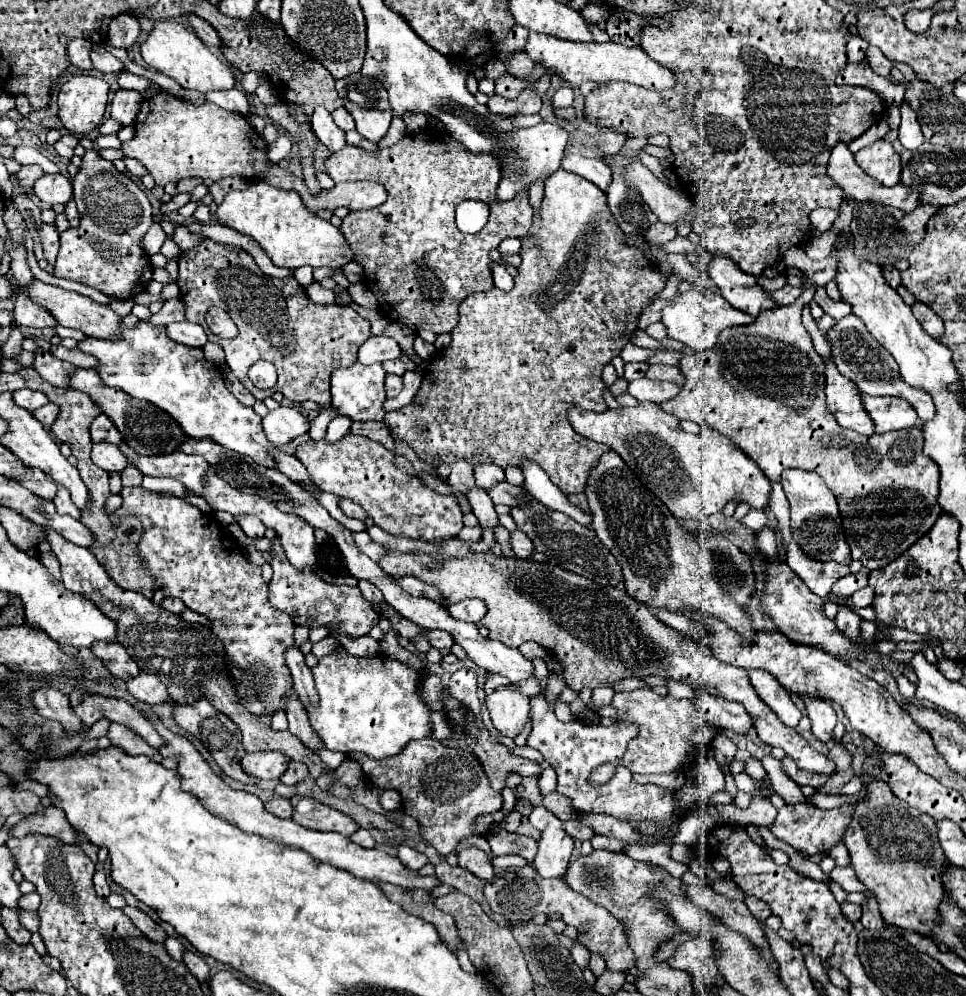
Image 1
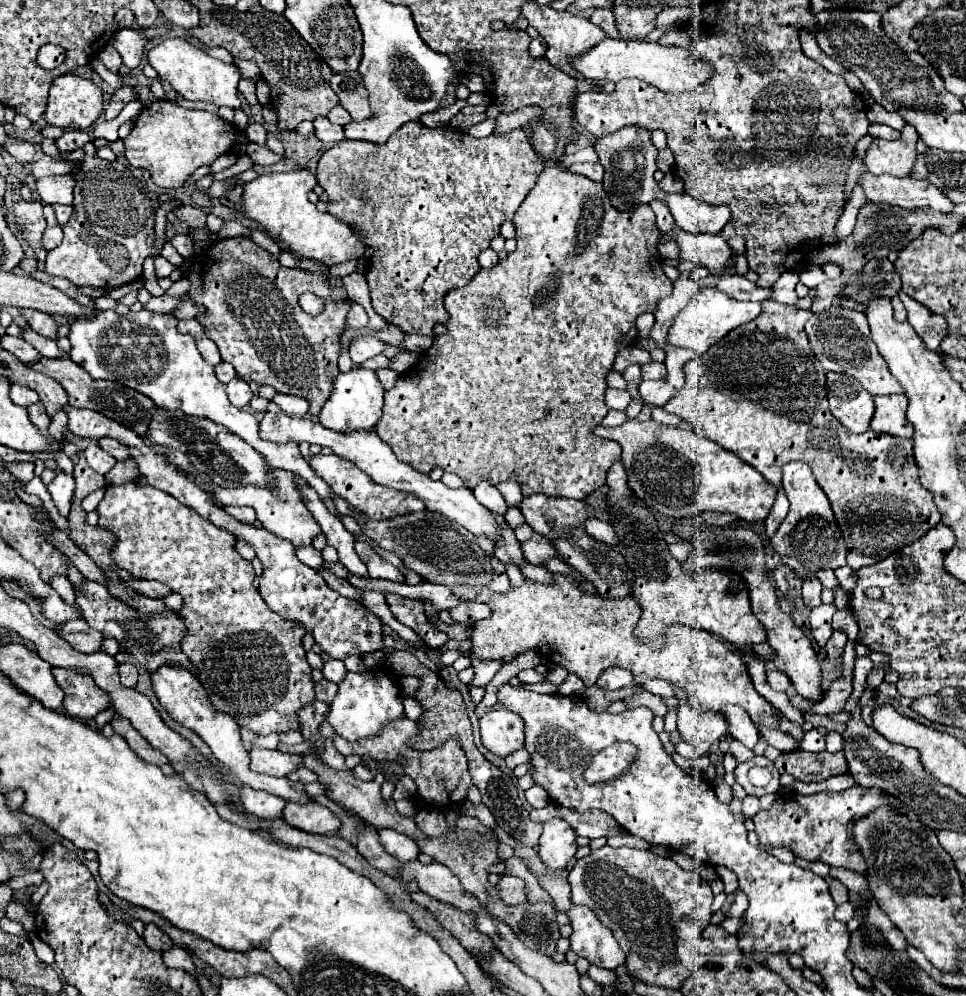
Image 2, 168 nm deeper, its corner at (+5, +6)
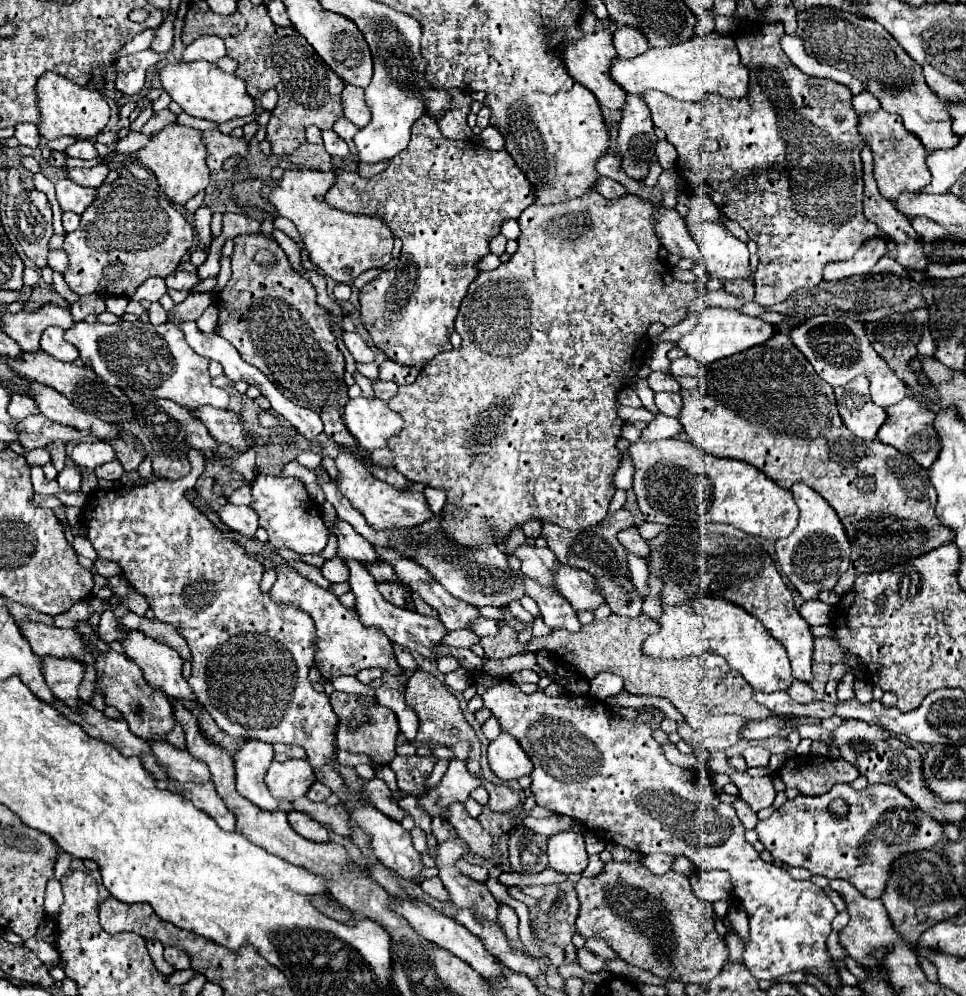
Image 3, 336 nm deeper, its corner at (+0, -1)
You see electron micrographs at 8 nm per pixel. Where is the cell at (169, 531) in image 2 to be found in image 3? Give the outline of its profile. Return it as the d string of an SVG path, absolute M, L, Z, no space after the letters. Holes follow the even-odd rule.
M191 448L187 457L193 464L193 470L185 478L159 478L157 482L151 482L147 486L121 486L117 490L97 488L95 492L91 492L81 512L81 520L87 526L87 538L91 540L99 558L113 560L121 566L123 576L129 580L129 584L147 598L151 610L155 612L155 618L159 622L175 626L177 632L187 640L193 654L193 674L189 678L189 686L195 692L197 702L213 716L219 728L235 738L255 738L271 744L297 744L305 750L305 758L313 770L319 770L323 764L331 762L335 772L343 778L343 784L357 794L343 798L343 802L347 808L351 808L351 820L359 828L363 828L363 832L367 832L375 858L389 870L393 870L399 878L407 882L417 882L425 866L421 862L421 854L413 848L411 834L367 800L367 794L363 792L365 780L355 772L355 768L341 766L337 762L335 728L339 724L339 718L329 704L329 696L315 692L311 682L307 680L315 654L315 626L311 616L307 616L307 612L303 612L295 604L277 604L267 592L261 594L259 584L265 566L243 552L241 544L223 536L207 520L207 516L203 516L183 496L187 490L195 488L197 478L205 469L205 459L198 450Z

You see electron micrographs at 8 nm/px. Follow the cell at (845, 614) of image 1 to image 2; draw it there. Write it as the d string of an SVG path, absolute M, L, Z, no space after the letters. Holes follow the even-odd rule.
M834 629L832 637L830 637L828 643L826 643L826 653L828 653L828 657L832 659L832 663L836 663L836 659L842 657L842 649L844 649L846 641L848 641L846 631L842 631L842 629Z

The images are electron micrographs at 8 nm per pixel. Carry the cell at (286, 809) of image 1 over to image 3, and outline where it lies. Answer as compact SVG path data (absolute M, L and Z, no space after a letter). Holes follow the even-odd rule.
M245 740L235 754L237 792L263 810L291 810L291 802L275 800L263 778L273 760L273 746L261 740Z

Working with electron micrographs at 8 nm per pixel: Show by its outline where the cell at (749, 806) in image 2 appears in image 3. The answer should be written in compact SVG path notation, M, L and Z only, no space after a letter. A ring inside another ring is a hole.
M739 798L739 800L735 800L733 802L733 808L735 808L735 812L737 812L737 816L739 816L739 820L743 822L743 826L745 826L745 830L751 830L751 828L755 828L755 824L759 822L757 820L757 814Z

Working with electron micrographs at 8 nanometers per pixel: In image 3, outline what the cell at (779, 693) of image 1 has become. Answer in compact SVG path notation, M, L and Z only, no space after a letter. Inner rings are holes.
M795 680L795 682L791 684L791 688L787 690L787 694L789 694L795 702L801 702L801 704L807 704L807 702L813 702L813 700L815 700L815 694L813 694L811 686L809 686L809 684L803 684L803 682L799 682L799 680Z

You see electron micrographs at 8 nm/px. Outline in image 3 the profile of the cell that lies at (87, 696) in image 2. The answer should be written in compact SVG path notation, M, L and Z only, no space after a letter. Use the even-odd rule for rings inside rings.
M43 658L43 676L51 692L67 704L69 708L77 710L79 702L79 682L83 680L85 666L77 660L63 660L63 658Z

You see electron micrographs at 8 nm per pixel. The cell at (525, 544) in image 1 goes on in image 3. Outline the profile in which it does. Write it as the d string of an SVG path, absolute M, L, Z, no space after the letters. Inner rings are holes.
M559 564L555 580L557 580L559 592L567 598L567 602L575 610L593 612L595 608L605 604L601 592L595 586L595 578L583 570L579 570L579 568Z

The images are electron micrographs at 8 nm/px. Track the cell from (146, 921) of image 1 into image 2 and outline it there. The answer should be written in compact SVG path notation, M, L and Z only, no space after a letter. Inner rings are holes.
M146 923L144 941L146 941L146 945L150 949L156 949L156 951L166 951L166 949L170 949L174 945L172 939L166 933L162 933L154 923Z

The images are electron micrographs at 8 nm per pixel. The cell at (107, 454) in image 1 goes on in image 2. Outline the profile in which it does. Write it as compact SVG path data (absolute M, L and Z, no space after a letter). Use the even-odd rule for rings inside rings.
M98 443L88 445L88 447L84 449L84 455L86 455L88 465L90 465L94 471L98 471L100 475L106 475L106 473L116 465L116 459L110 457L110 455L106 455L104 449L102 449Z

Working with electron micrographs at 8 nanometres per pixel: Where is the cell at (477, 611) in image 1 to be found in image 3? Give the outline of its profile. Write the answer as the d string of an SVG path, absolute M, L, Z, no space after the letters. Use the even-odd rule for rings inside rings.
M477 618L469 624L469 628L477 634L477 636L495 636L495 632L499 632L499 622L489 620L489 618Z

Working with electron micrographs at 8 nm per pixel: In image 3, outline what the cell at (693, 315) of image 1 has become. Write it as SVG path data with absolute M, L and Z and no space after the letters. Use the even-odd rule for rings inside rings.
M707 308L701 318L699 324L685 334L677 346L681 350L685 350L689 356L693 356L702 366L708 366L711 362L717 362L721 358L729 358L733 354L739 354L747 348L765 344L769 338L773 336L773 326L763 322L761 318L755 316L745 316L739 310L725 310L725 308Z

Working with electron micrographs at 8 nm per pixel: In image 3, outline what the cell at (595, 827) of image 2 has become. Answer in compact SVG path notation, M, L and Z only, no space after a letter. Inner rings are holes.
M553 814L551 818L547 820L537 820L537 818L531 818L527 816L523 822L521 822L525 828L533 830L535 834L543 834L543 836L553 836L557 832L563 832L563 830L569 830L573 820L569 816L559 816L559 814Z

